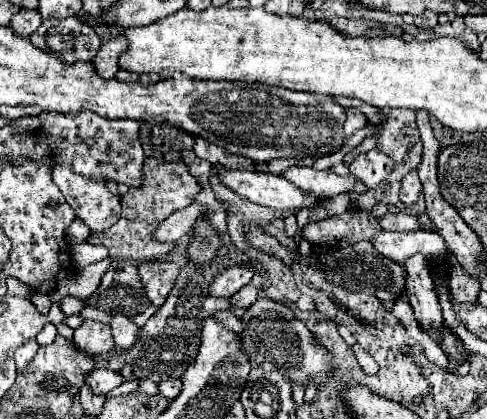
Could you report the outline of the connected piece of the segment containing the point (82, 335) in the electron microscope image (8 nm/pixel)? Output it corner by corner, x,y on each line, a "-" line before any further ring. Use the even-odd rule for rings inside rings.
86,319
76,331
74,331
74,345
82,353
88,353
88,357
104,357
114,349
114,339
110,333
110,325

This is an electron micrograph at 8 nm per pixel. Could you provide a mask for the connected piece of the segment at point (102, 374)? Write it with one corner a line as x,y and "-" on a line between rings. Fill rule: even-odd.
92,369
88,373
86,383
92,387
96,395
106,395
108,391
120,387
124,383
124,377
112,369

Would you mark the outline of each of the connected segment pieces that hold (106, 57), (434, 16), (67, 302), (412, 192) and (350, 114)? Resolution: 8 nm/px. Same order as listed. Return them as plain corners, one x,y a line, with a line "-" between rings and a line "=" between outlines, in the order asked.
124,35
116,37
116,39
108,41
108,43
104,43
104,45
98,49
96,57
92,59
92,63
94,63
94,67
96,67
96,73
100,73
100,77
104,77
104,79
114,77
116,71
118,71
118,55
120,55
124,49
128,49
128,41
126,41
=
424,11
422,15
408,15
404,13
404,23
414,25
414,27
424,27
424,29
434,29
438,25
438,13
434,11
=
66,295
66,297
62,299
62,311
64,311
68,317
70,317
70,315
78,315
84,307
86,307
86,303
84,303
82,299
78,299
78,297
=
414,169
402,181
402,187
400,187
400,201
402,201
402,205
412,205
418,199
420,191
422,191
422,183
418,179
418,171
=
348,107
346,109
346,121
344,121
344,133
346,133
346,141
350,139
350,135
354,135
358,129
362,129
366,125
366,115
360,109

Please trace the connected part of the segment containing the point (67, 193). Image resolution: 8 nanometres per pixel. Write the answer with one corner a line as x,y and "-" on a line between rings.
54,167
52,177
70,207
92,231
104,231
120,219
120,199
106,191
104,181
80,177
68,167

